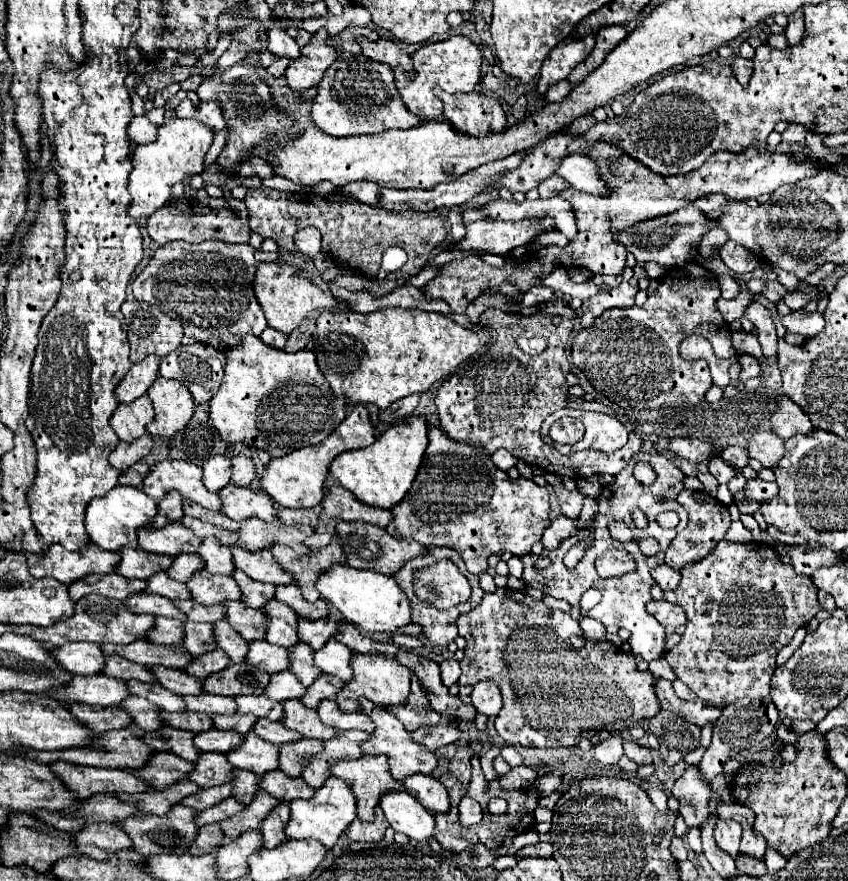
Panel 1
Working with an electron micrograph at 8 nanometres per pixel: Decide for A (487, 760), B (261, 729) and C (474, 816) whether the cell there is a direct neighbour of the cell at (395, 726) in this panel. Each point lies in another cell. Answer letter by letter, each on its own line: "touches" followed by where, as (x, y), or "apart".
A: apart
B: apart
C: apart

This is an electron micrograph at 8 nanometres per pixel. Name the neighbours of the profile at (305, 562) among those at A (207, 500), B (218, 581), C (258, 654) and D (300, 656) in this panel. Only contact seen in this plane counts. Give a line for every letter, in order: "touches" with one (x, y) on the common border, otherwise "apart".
A: apart
B: apart
C: apart
D: apart

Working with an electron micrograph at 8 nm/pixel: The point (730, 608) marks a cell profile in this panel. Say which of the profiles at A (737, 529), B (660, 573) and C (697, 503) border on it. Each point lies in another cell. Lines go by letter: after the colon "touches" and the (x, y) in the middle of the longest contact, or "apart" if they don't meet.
A: touches (736, 541)
B: touches (678, 583)
C: touches (702, 558)

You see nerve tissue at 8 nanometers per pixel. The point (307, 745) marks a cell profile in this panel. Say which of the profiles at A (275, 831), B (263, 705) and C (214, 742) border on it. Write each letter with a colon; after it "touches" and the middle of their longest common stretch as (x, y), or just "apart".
A: apart
B: apart
C: apart

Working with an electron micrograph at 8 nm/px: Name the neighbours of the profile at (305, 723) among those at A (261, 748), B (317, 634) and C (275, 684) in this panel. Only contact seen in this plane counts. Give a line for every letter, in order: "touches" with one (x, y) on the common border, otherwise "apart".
A: apart
B: apart
C: touches (288, 698)

